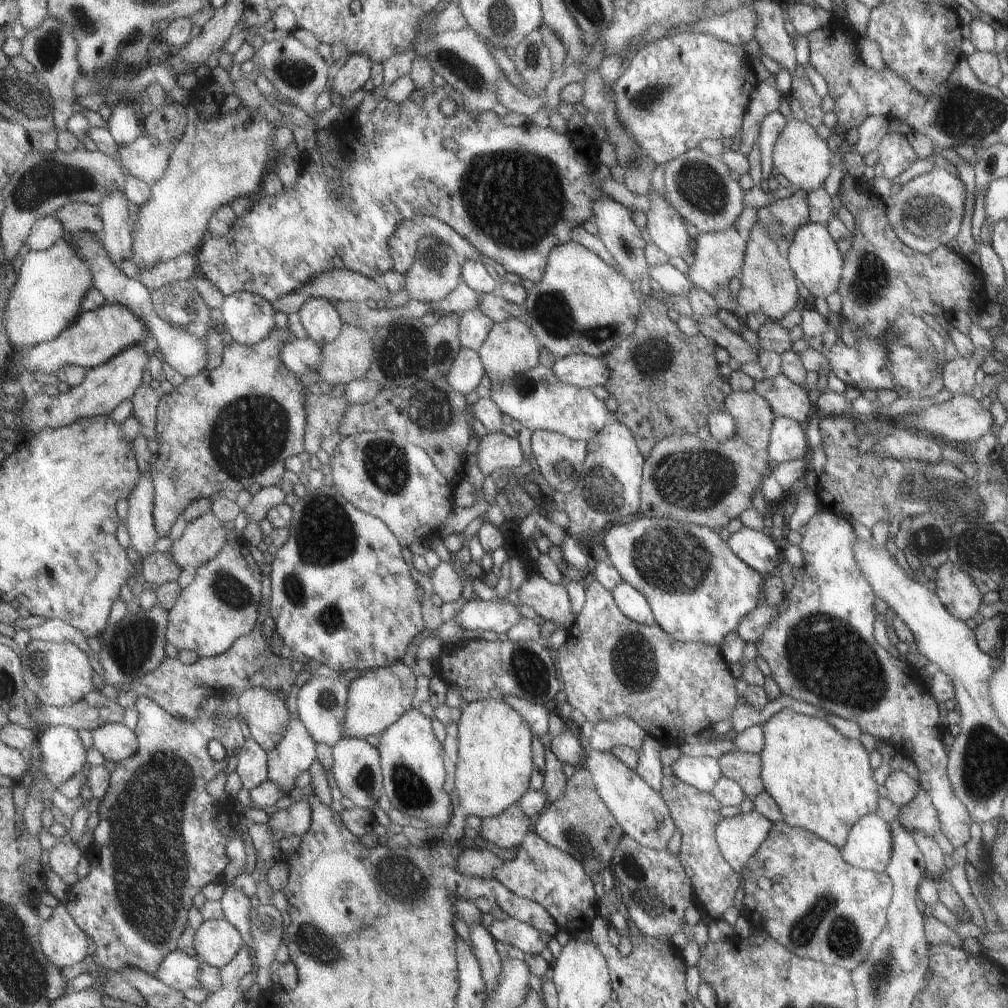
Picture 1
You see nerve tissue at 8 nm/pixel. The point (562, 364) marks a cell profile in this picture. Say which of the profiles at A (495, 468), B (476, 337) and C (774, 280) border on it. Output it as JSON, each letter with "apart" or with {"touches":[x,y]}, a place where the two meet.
{"A":"apart","B":"apart","C":"apart"}

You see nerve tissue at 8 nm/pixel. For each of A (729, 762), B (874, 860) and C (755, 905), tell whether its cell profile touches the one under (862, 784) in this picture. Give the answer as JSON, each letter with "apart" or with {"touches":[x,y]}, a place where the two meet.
{"A":{"touches":[759,772]},"B":{"touches":[853,824]},"C":{"touches":[811,832]}}

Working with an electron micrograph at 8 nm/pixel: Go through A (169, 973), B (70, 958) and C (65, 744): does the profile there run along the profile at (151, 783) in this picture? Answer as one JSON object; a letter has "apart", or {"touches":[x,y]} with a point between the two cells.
{"A":{"touches":[164,959]},"B":{"touches":[76,921]},"C":"apart"}

